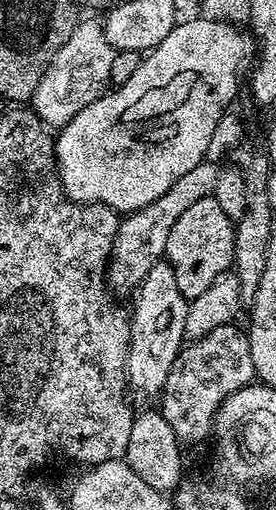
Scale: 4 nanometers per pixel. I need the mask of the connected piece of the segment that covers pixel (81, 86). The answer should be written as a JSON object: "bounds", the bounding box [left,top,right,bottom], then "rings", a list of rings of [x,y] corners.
{"bounds":[33,20,116,128],"rings":[[[80,20],[73,28],[69,40],[65,40],[65,44],[61,44],[58,52],[51,57],[46,72],[43,73],[41,80],[37,84],[33,95],[33,109],[40,120],[48,127],[62,128],[68,120],[73,116],[77,116],[77,112],[81,112],[81,108],[93,104],[101,95],[108,93],[111,81],[109,68],[113,68],[113,56],[116,52],[105,40],[105,32],[98,21],[87,22],[87,20]]]}

